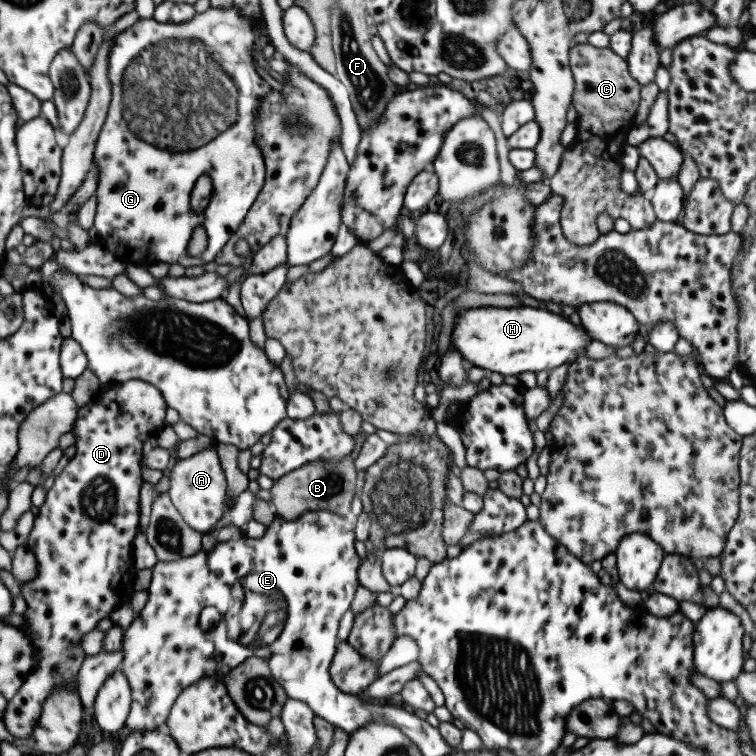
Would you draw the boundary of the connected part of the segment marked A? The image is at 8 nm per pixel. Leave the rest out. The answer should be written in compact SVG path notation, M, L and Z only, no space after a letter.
M215 446L205 448L188 459L180 459L171 469L169 497L190 528L206 534L222 518L227 508L227 480Z

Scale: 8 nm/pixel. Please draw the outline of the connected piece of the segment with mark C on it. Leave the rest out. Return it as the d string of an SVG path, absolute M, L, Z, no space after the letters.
M576 43L569 48L569 65L575 83L572 105L576 109L579 118L577 124L577 138L566 148L561 159L558 172L549 180L553 194L563 198L561 210L561 229L564 236L578 246L594 244L600 235L596 227L598 215L608 214L614 219L622 218L634 230L642 230L651 227L656 222L648 196L638 194L629 195L621 189L620 177L624 170L622 147L626 142L626 136L631 128L634 128L634 118L641 98L641 88L634 77L628 72L628 63L621 56L618 56L610 47L597 48L592 44Z

